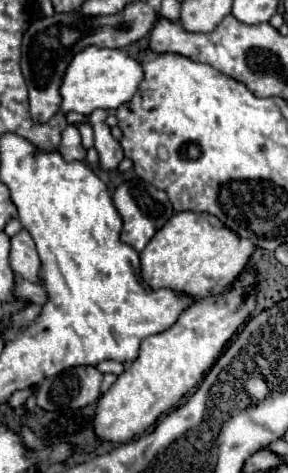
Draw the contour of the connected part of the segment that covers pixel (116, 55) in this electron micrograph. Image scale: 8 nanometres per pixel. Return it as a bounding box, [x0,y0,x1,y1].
[60,45,144,115]

